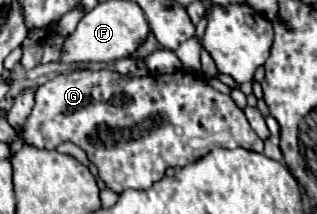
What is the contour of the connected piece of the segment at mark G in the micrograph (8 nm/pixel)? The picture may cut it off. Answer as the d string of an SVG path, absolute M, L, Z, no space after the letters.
M74 70L70 74L60 74L38 86L36 104L20 136L28 144L46 150L54 150L62 142L74 142L88 154L88 160L98 168L98 176L116 194L124 192L124 188L148 190L164 176L166 168L196 162L206 156L212 146L242 146L254 152L264 150L262 140L254 134L244 112L230 96L214 90L204 76L192 72L182 74L182 70L172 74L148 74L144 78L122 76L112 70Z

